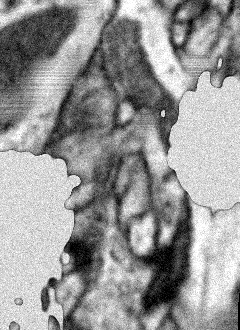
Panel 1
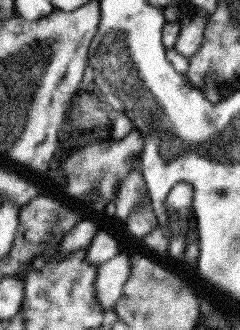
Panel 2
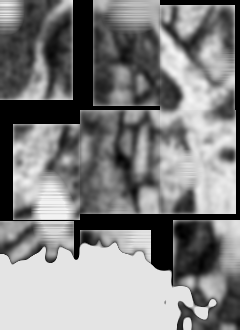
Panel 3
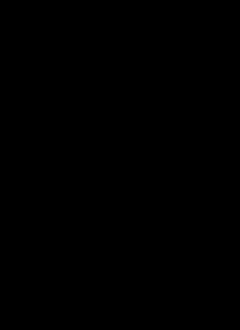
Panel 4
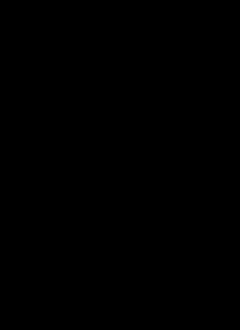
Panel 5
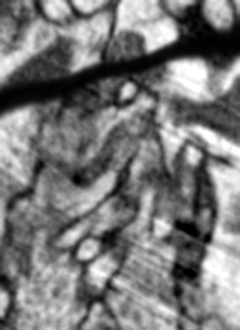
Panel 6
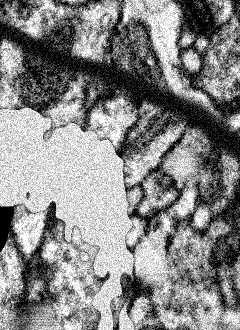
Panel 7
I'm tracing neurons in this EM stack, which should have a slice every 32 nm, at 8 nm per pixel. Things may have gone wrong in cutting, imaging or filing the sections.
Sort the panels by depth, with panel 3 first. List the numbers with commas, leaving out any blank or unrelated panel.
3, 1, 2, 6, 7

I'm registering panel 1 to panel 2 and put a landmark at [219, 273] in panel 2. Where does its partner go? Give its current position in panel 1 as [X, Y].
[211, 260]

